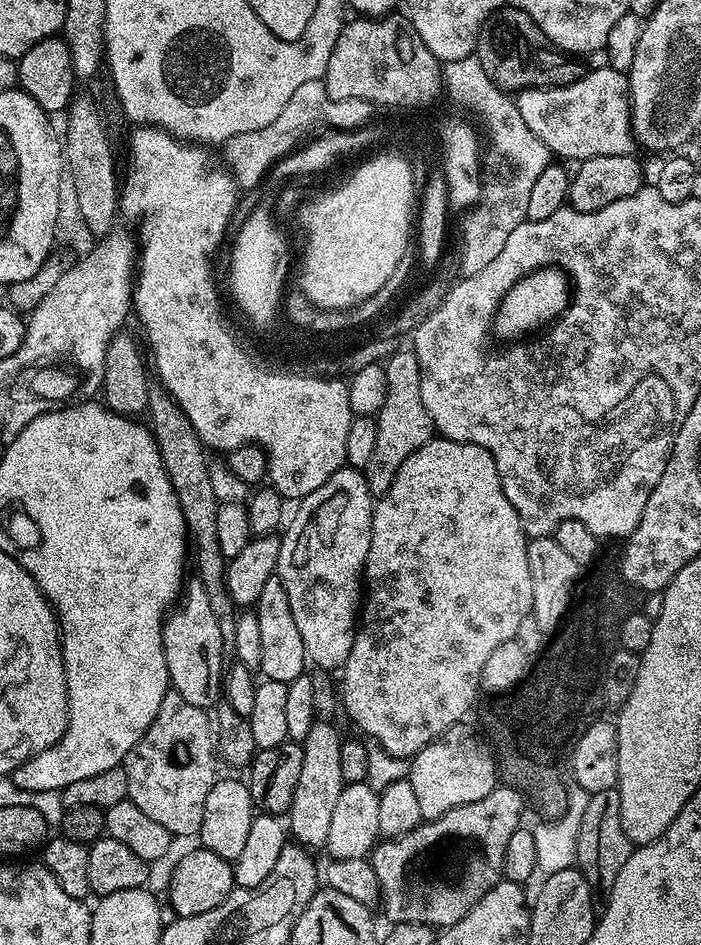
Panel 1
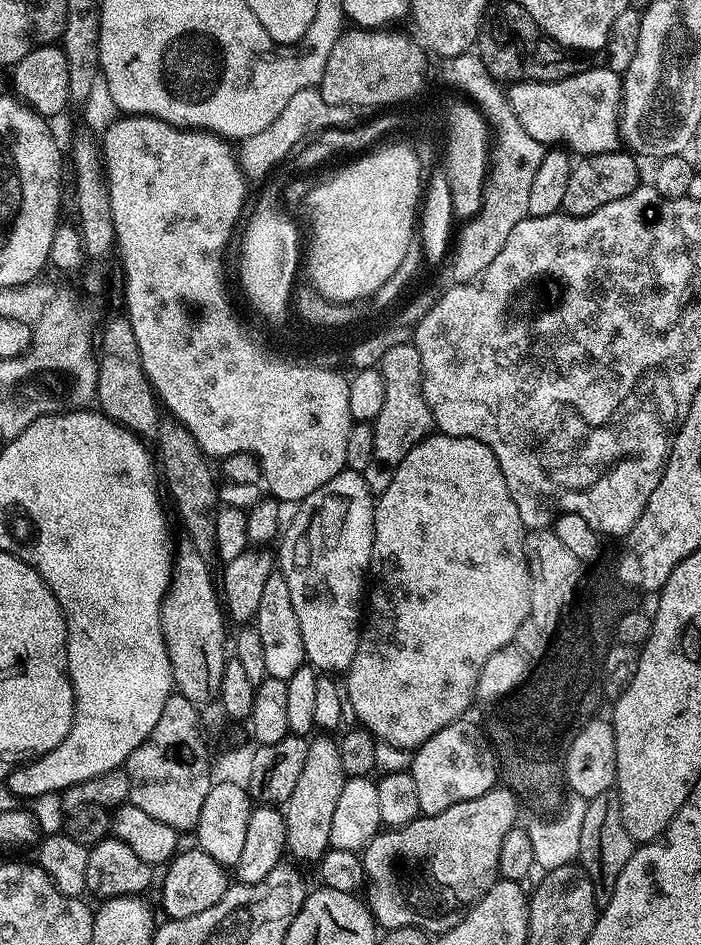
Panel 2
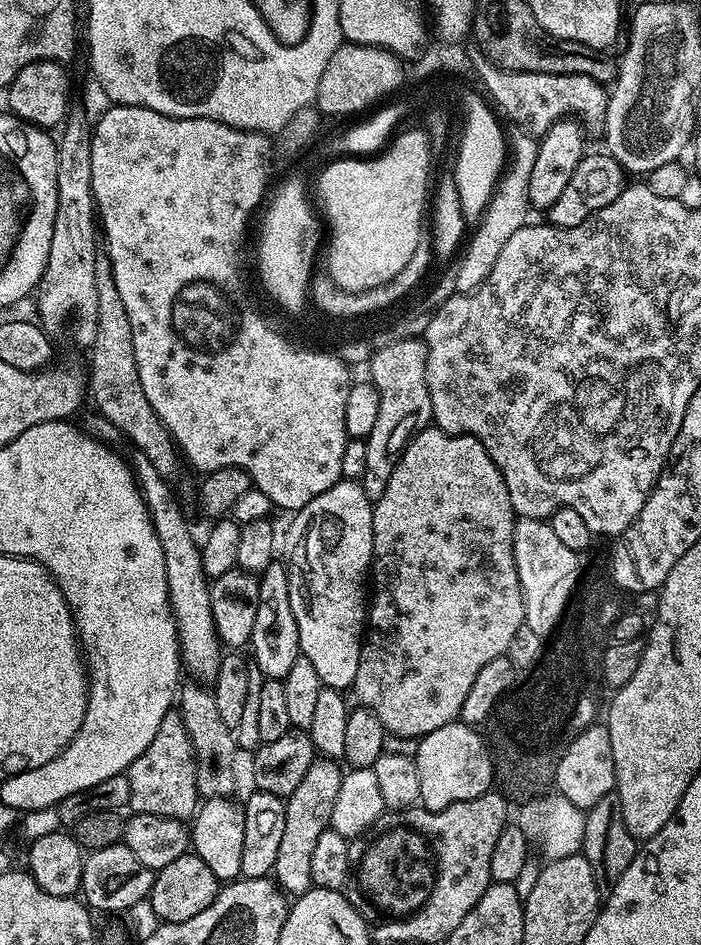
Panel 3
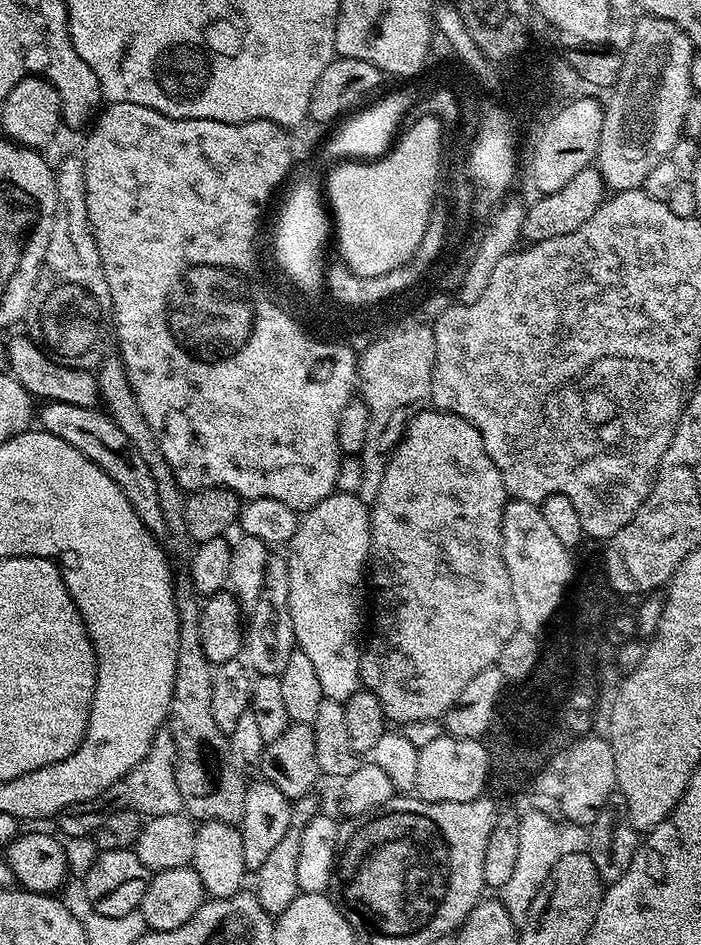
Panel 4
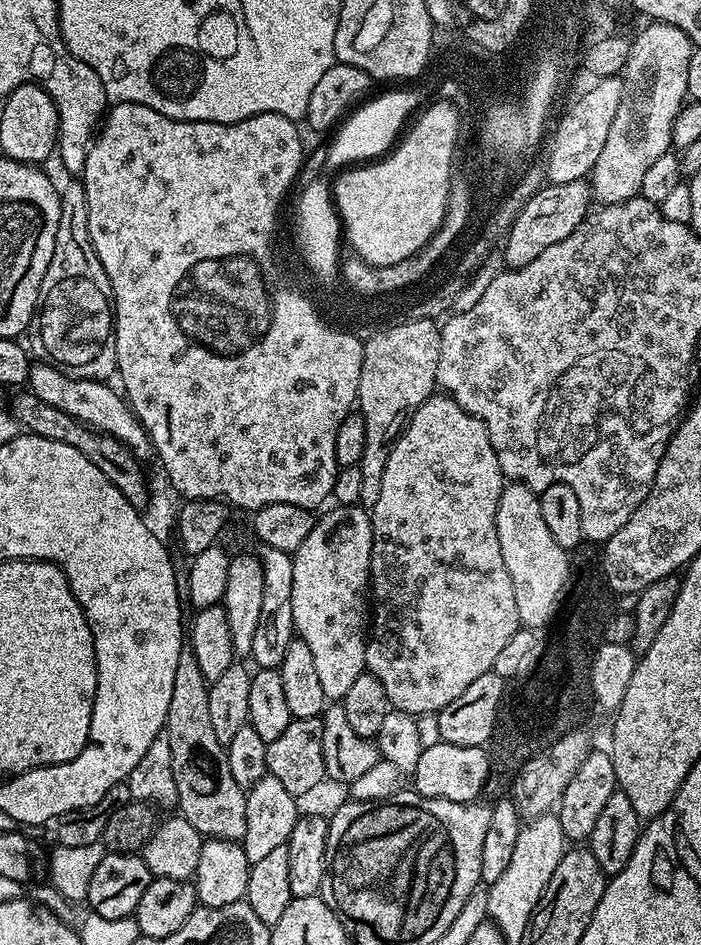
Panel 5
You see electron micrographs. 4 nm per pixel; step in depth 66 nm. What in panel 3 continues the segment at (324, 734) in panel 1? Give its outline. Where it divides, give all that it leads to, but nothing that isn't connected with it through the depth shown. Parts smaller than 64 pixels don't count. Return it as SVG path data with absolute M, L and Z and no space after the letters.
M317 758L313 760L310 770L306 770L302 782L298 782L294 794L286 798L286 827L282 834L282 842L278 846L278 858L274 858L271 875L281 892L289 897L301 896L313 887L310 874L310 858L314 854L314 845L323 832L329 831L334 800L338 796L342 784L342 768L340 770L335 759Z

